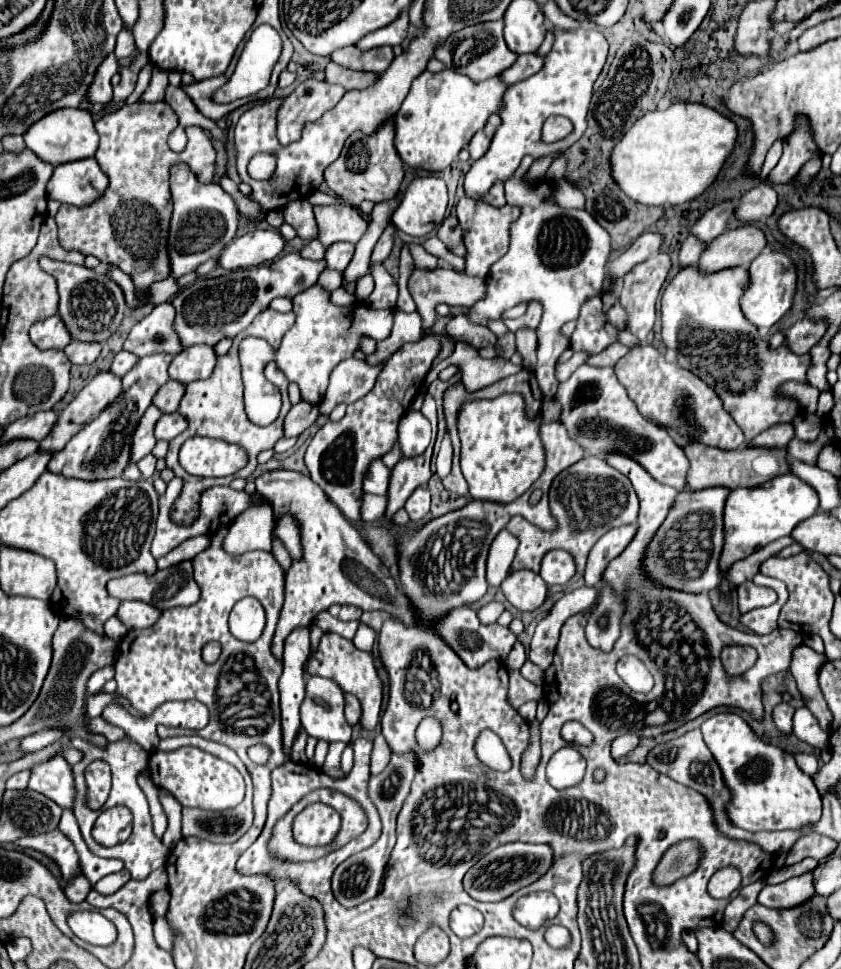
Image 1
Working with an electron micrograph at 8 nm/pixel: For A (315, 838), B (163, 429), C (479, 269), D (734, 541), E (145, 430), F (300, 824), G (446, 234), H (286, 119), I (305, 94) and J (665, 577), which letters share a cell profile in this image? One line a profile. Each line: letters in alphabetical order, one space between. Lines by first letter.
A F
B
C
D
E
G
H I
J

